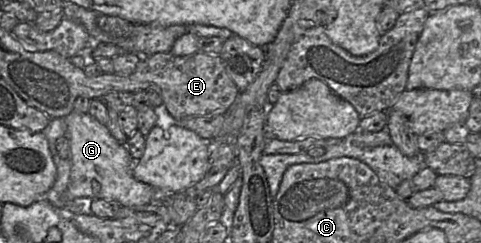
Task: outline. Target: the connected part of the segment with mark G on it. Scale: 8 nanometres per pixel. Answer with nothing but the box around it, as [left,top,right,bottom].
[64,110,156,207]

